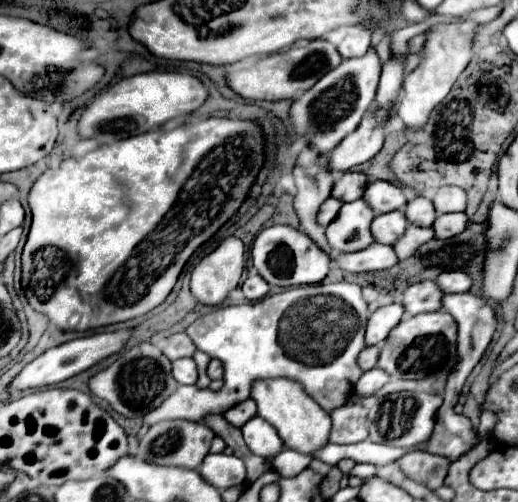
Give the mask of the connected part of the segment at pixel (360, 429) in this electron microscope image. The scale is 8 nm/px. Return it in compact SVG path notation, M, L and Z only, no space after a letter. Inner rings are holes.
M345 403L343 407L337 407L331 411L331 433L329 443L359 443L365 441L367 431L367 407L361 403Z

